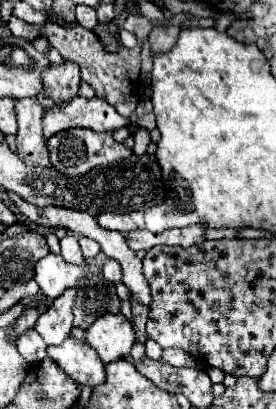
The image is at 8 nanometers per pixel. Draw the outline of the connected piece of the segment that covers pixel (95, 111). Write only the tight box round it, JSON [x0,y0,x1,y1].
[43,96,129,138]

